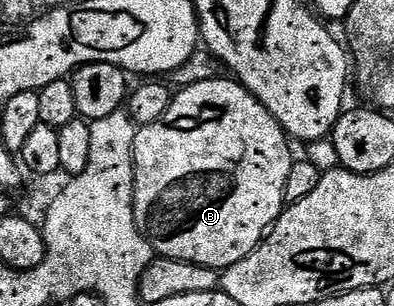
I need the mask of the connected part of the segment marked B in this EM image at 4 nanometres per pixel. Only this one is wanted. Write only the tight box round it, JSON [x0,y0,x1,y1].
[134,78,296,273]

